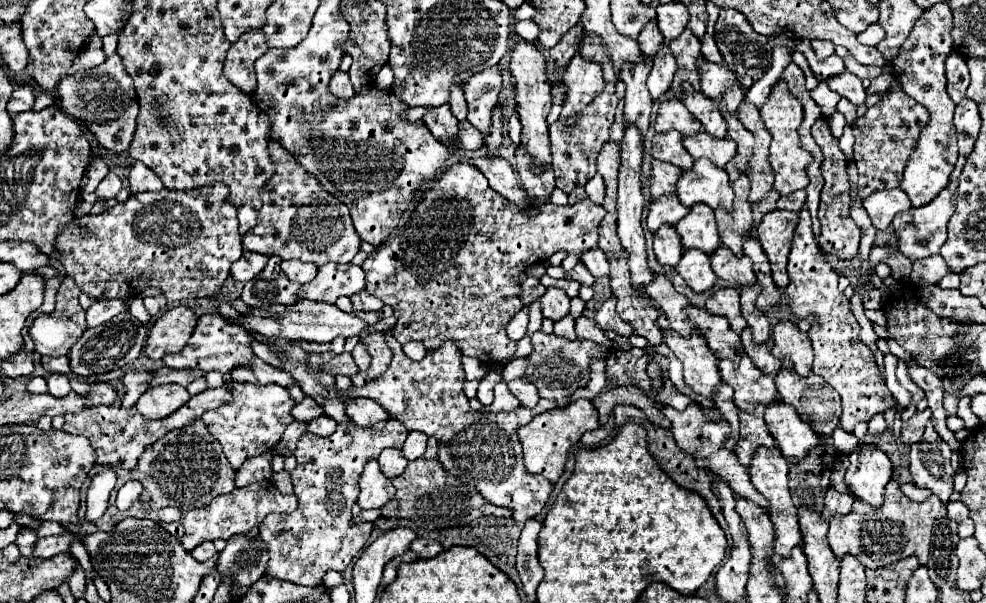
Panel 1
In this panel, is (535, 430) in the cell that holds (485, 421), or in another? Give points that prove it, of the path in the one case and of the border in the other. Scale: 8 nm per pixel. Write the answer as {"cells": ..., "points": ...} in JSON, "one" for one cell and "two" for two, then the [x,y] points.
{"cells":"two","points":[[554,483],[549,482],[544,476],[529,472],[525,468],[523,449],[518,431],[521,426],[529,424],[535,416],[558,407]]}

